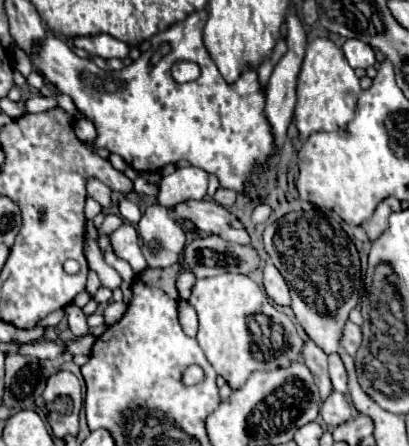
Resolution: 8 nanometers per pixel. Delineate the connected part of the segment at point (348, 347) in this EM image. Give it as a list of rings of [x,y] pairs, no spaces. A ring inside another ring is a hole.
[[[346,321],[344,325],[344,335],[340,337],[340,343],[344,343],[344,351],[348,351],[348,355],[354,355],[356,349],[360,347],[362,341],[362,331],[358,325],[354,325],[352,321]]]

